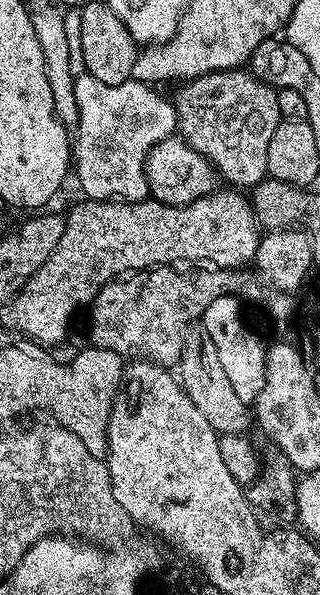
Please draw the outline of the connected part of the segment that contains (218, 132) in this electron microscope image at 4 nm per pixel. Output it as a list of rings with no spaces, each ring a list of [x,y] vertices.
[[[243,68],[218,70],[184,81],[180,86],[183,87],[173,97],[178,133],[190,146],[197,148],[201,156],[210,160],[216,175],[235,188],[253,188],[268,177],[269,140],[273,137],[273,132],[277,132],[281,121],[277,108],[279,90],[268,82],[259,81],[254,74]]]

